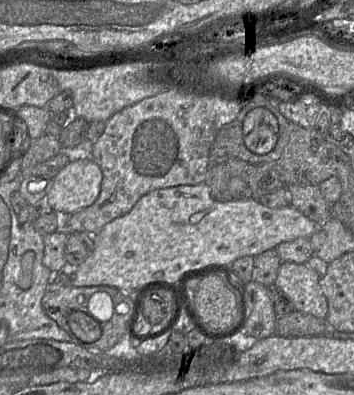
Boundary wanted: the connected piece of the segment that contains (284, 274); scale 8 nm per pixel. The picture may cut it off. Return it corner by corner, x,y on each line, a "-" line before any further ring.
282,261
274,285
286,294
294,310
326,319
328,303
320,286
320,277
306,263

